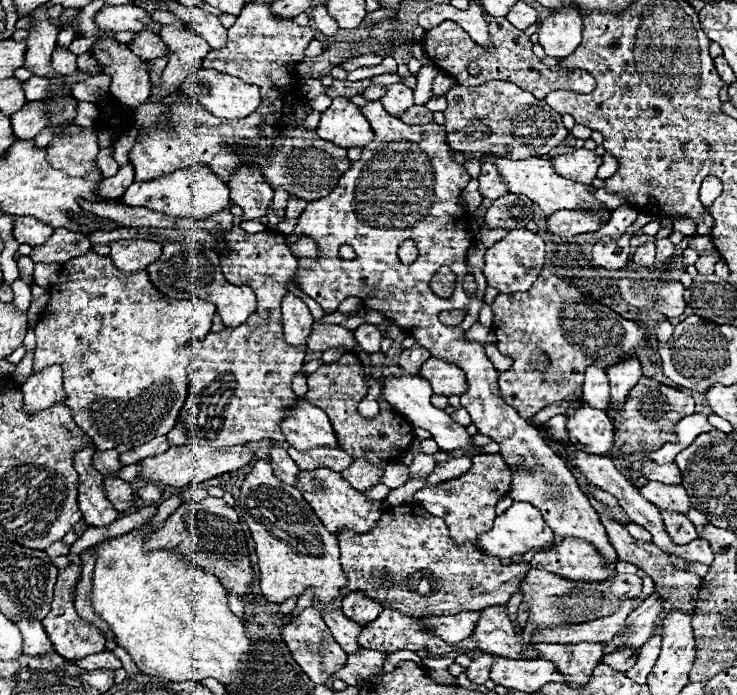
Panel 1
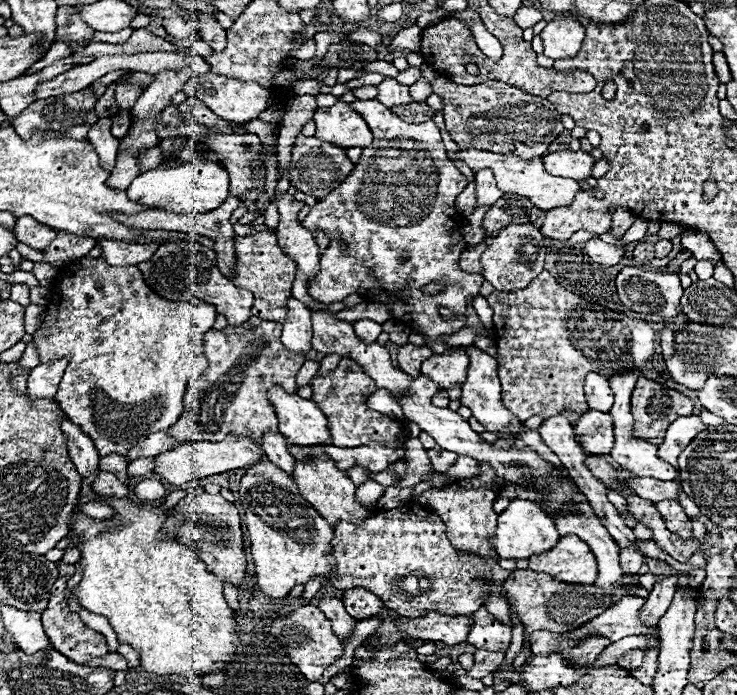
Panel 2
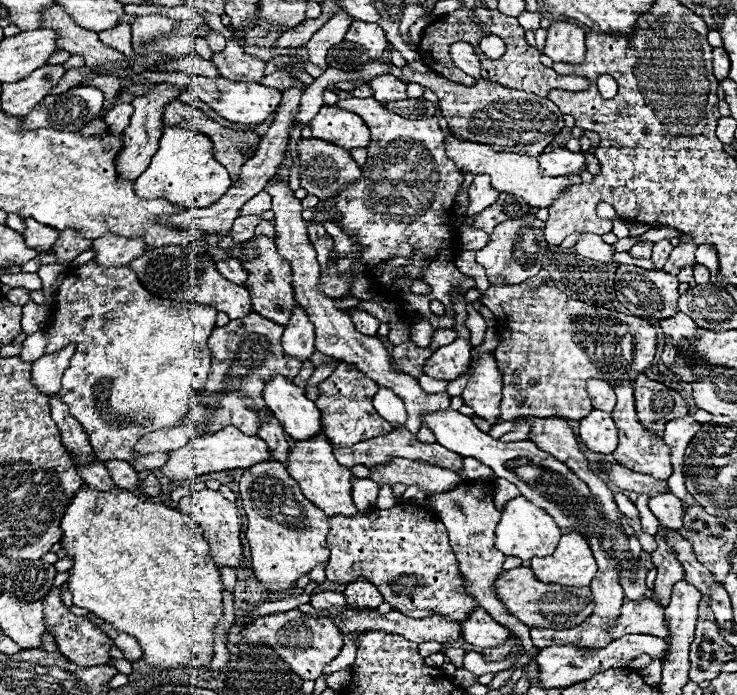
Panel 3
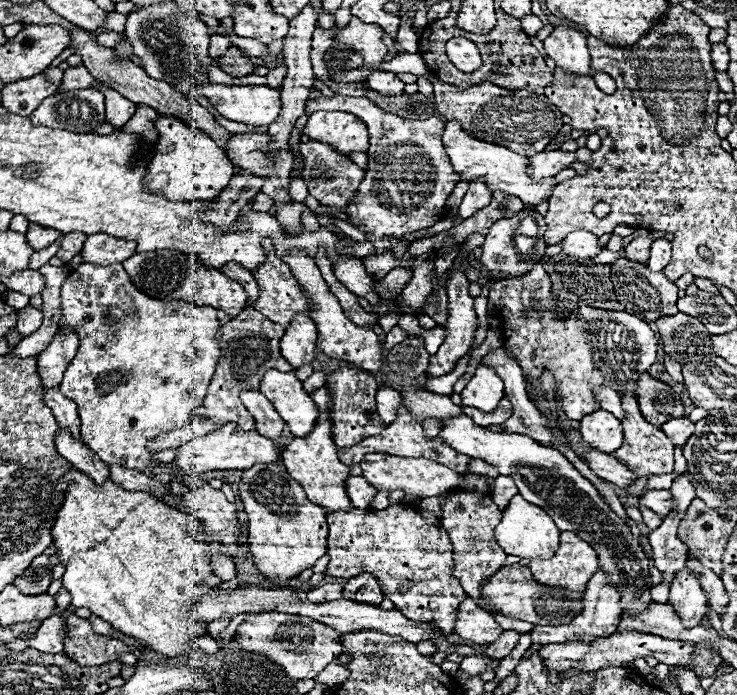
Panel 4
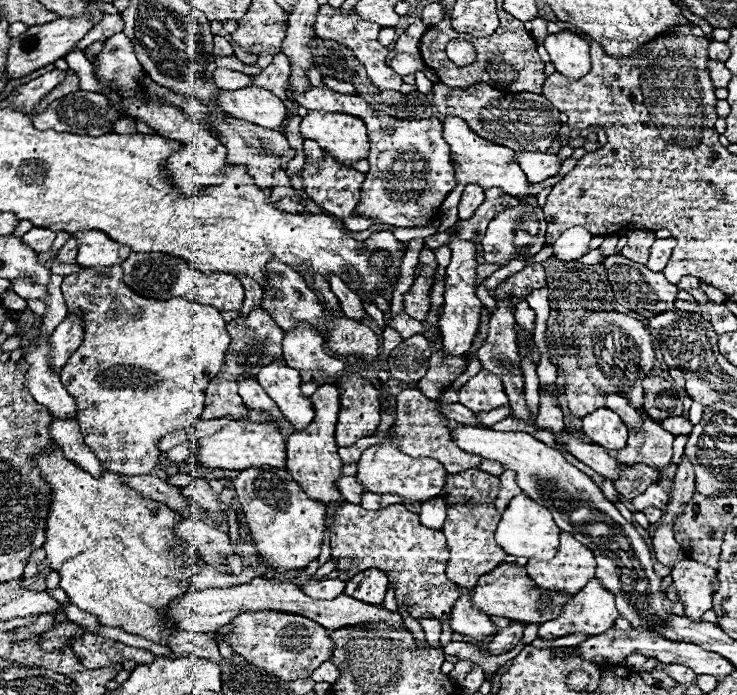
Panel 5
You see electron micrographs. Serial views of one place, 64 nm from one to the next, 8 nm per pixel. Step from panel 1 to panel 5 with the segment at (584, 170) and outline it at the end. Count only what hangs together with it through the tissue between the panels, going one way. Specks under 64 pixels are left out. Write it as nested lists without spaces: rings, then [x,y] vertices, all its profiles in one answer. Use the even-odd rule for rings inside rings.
[[[516,152],[514,160],[520,164],[522,172],[528,176],[528,182],[542,182],[550,176],[554,176],[560,168],[558,154],[548,154],[548,152]]]

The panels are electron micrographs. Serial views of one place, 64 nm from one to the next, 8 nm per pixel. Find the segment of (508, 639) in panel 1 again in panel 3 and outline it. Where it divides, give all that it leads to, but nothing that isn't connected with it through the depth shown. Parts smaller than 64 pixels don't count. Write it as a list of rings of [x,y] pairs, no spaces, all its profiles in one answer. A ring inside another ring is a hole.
[[[474,608],[472,614],[468,614],[462,620],[462,638],[474,646],[500,646],[504,638],[508,638],[510,630],[498,624],[486,610]]]

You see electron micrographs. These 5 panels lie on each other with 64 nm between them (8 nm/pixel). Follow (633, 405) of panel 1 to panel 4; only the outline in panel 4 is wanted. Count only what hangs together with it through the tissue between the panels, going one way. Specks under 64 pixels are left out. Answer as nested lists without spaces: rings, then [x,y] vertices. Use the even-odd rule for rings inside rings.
[[[642,374],[638,382],[638,404],[642,414],[650,424],[662,426],[668,418],[684,416],[684,406],[680,396],[664,382]]]

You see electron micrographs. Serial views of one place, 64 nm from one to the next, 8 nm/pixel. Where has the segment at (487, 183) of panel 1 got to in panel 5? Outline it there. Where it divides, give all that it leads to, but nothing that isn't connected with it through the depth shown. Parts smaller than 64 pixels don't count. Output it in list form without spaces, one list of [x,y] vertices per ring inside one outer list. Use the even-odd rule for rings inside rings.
[[[466,186],[458,204],[458,218],[460,220],[472,218],[472,214],[482,202],[484,202],[484,190],[480,186]]]

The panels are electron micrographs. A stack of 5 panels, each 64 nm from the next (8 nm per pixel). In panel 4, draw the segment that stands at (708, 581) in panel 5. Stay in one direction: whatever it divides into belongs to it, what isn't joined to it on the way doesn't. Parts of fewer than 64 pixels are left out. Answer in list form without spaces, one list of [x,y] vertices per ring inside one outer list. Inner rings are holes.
[[[684,566],[676,572],[676,578],[672,580],[670,588],[670,604],[676,608],[674,612],[684,618],[684,626],[696,626],[708,612],[708,600],[706,592],[700,586],[700,578]]]

